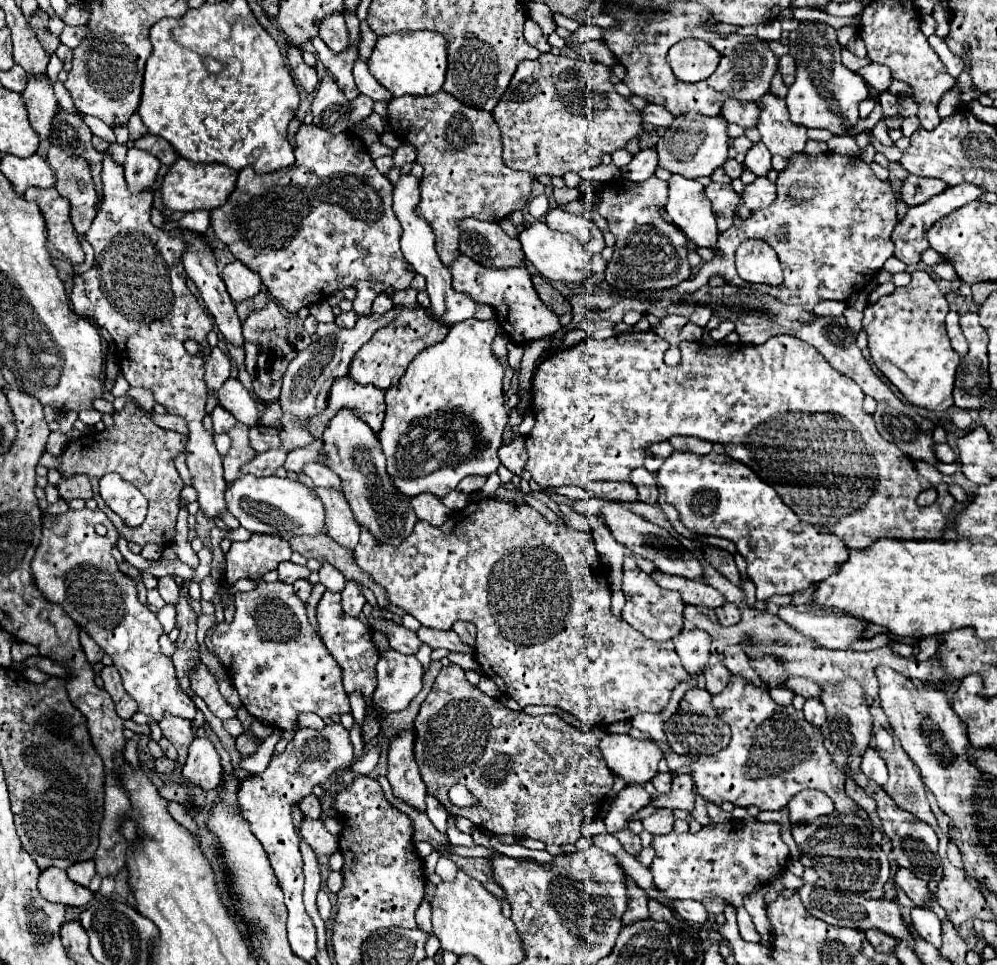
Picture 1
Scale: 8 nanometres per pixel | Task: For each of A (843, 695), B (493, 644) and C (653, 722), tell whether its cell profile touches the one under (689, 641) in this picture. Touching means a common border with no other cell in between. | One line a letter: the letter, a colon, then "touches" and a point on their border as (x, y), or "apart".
A: apart
B: touches (679, 658)
C: apart

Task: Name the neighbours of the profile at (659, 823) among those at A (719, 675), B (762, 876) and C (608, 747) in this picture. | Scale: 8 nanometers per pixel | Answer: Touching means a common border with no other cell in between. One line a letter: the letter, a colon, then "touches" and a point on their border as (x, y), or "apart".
A: apart
B: touches (663, 834)
C: apart

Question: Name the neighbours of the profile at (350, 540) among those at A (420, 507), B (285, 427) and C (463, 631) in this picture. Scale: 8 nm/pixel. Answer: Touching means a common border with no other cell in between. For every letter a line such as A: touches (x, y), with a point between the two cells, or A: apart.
A: apart
B: apart
C: apart

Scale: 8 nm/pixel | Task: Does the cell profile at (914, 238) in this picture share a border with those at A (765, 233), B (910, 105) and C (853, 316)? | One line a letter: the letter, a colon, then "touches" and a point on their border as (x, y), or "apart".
A: touches (892, 239)
B: apart
C: apart

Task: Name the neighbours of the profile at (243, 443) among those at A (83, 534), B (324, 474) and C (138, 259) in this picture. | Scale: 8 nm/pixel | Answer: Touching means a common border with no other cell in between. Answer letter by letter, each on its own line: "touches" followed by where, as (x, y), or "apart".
A: apart
B: apart
C: touches (223, 471)

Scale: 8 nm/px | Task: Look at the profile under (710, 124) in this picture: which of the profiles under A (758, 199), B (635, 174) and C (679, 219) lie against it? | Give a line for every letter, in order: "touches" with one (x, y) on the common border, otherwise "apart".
A: apart
B: touches (657, 156)
C: touches (684, 176)

